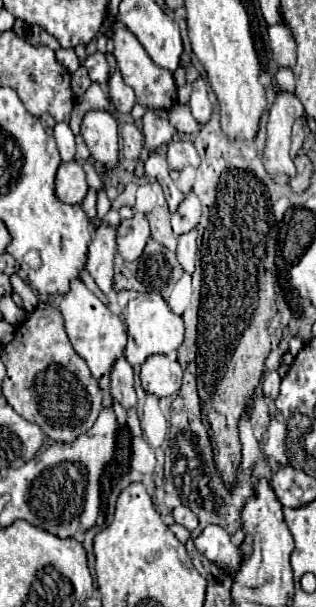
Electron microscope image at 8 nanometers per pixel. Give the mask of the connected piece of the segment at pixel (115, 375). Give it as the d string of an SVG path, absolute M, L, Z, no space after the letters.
M124 357L116 359L116 365L112 365L110 373L110 393L112 397L124 407L136 405L136 393L134 393L134 373L132 367Z

